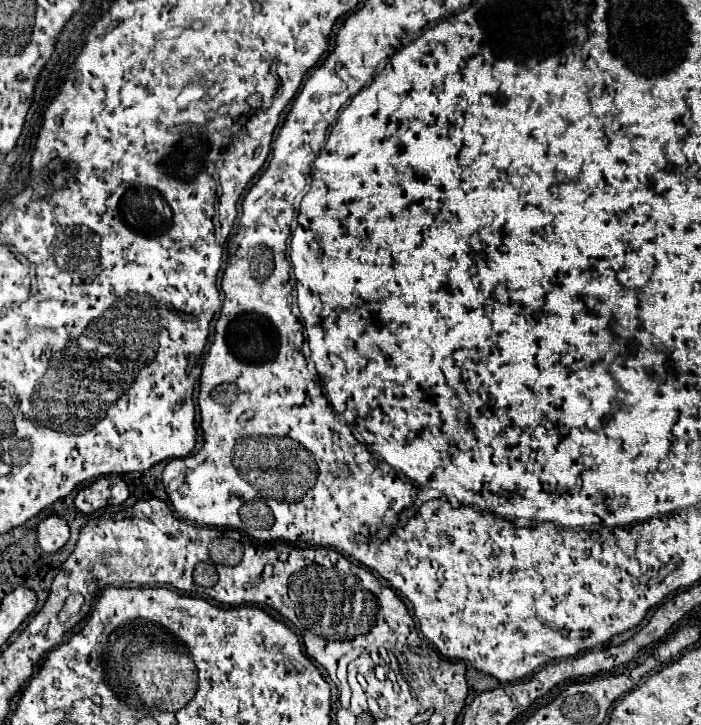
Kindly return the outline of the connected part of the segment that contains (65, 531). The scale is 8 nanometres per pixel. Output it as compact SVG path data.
M50 515L42 521L42 545L50 545L50 553L56 553L60 547L64 547L68 537L70 529L64 519Z

